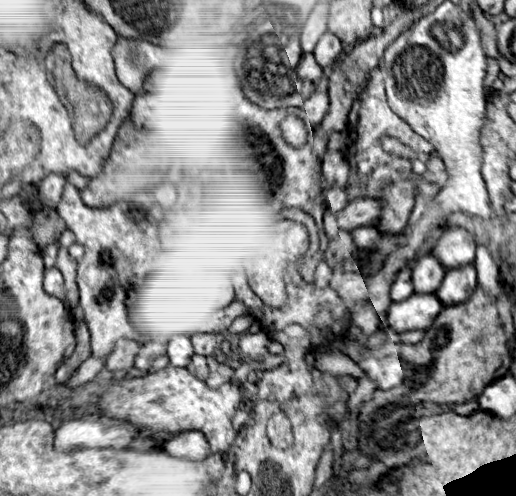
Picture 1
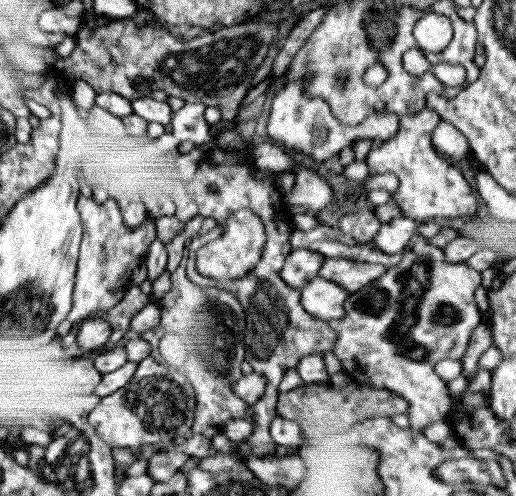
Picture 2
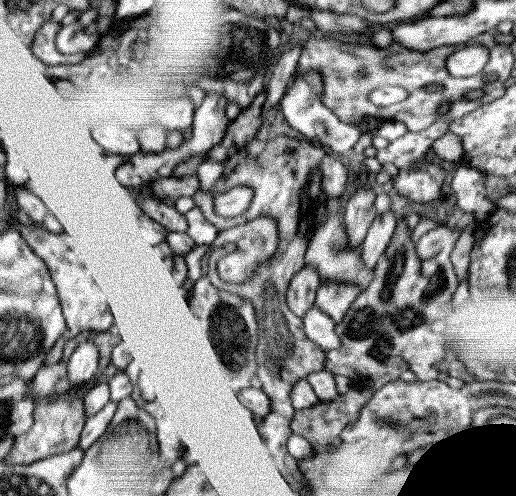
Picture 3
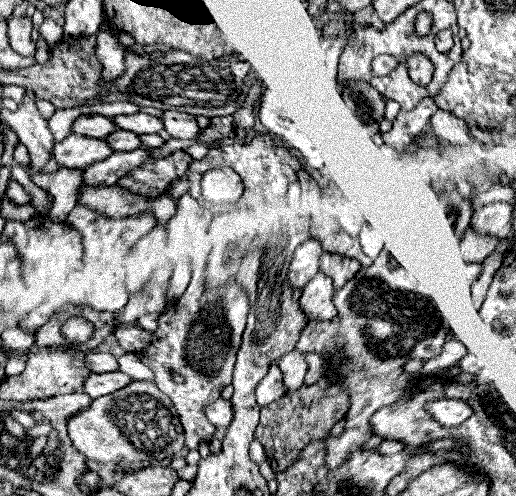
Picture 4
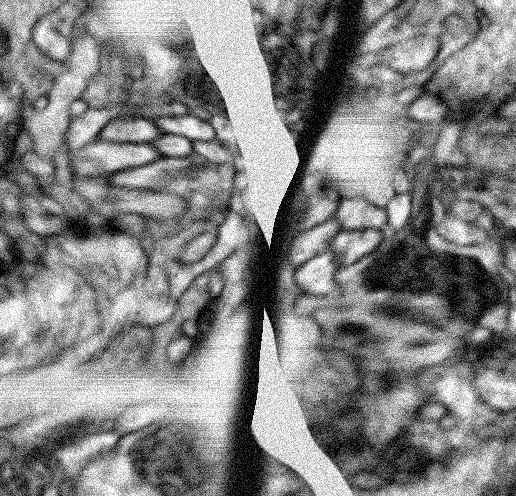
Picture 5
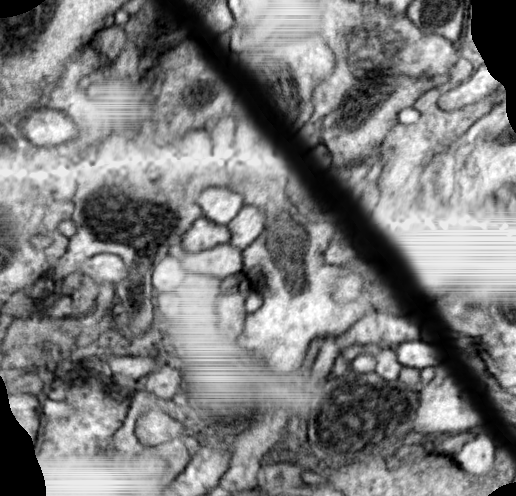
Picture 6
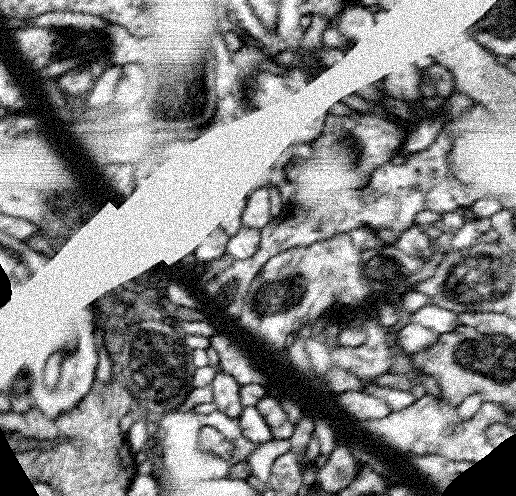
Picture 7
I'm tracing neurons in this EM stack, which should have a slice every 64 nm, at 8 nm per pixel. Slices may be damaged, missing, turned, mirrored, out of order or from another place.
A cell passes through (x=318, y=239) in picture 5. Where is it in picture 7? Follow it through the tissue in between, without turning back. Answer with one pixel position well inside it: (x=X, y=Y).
(x=244, y=243)

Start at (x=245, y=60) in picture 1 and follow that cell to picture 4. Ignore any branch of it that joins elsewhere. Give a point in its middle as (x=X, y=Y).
(x=137, y=427)

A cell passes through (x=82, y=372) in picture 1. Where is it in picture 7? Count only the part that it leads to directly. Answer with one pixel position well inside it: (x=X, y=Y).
(x=130, y=92)

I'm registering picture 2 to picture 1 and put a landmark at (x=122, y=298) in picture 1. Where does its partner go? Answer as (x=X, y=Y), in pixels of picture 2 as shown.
(x=424, y=306)

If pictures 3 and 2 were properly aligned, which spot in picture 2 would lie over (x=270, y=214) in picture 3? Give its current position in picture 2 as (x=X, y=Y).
(x=249, y=209)

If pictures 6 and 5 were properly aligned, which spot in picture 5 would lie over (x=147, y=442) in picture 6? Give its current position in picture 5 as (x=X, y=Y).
(x=426, y=38)

